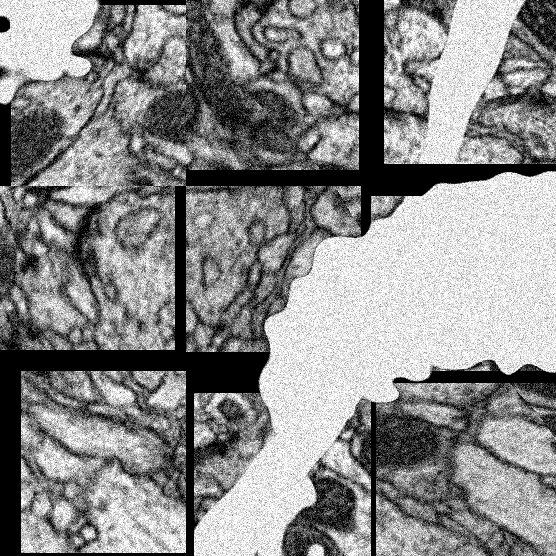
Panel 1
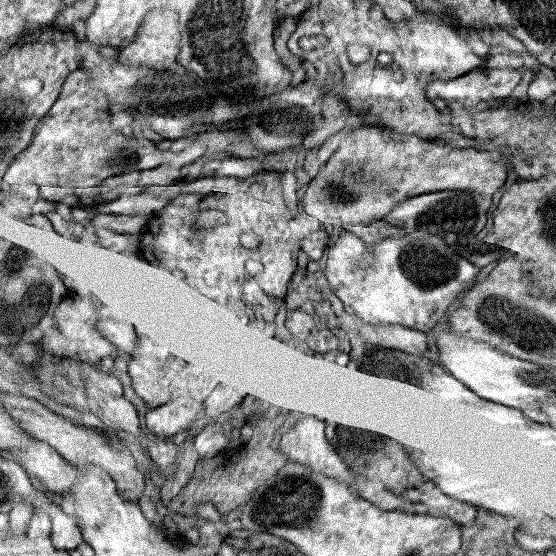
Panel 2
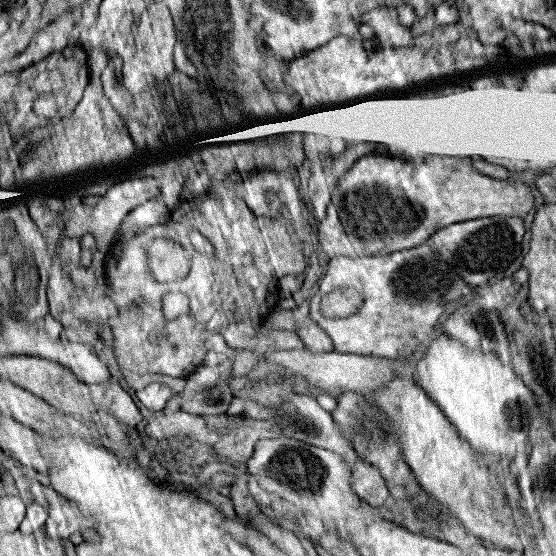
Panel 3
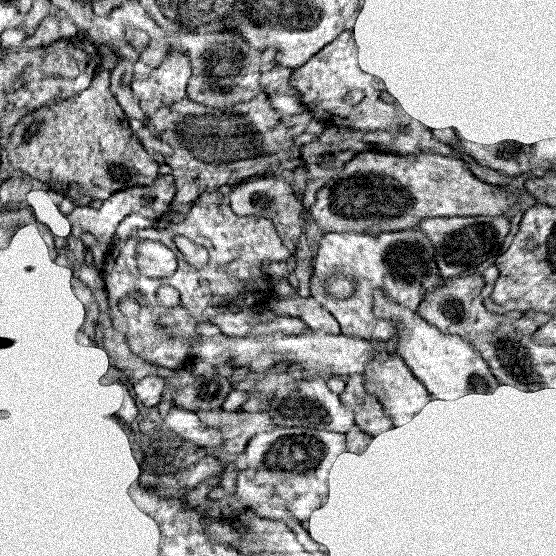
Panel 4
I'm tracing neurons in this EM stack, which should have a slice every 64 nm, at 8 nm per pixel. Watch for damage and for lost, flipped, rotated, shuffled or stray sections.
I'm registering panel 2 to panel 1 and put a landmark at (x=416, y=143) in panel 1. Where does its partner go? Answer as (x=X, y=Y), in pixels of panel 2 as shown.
(x=411, y=171)

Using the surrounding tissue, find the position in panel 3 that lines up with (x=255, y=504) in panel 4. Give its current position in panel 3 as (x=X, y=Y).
(x=268, y=509)

